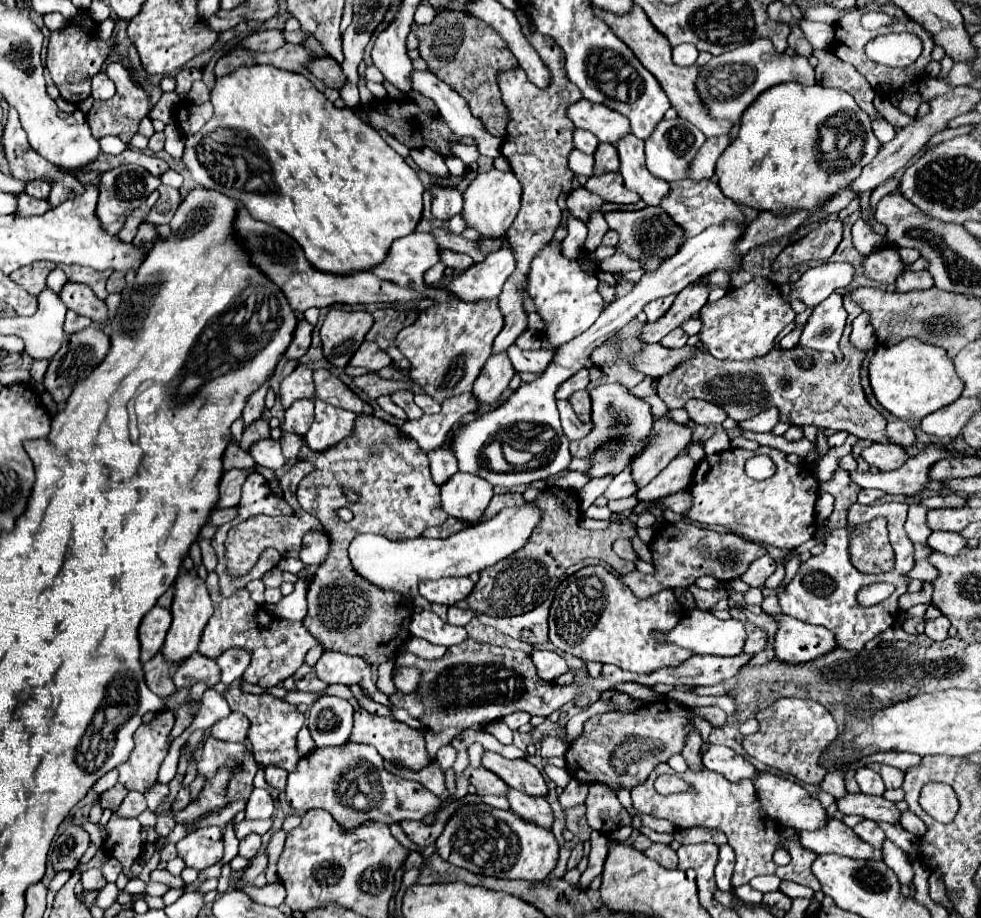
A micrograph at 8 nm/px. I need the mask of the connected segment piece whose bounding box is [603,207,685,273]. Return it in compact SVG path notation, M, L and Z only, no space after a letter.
M647 207L641 211L609 211L603 215L605 215L605 221L609 223L609 229L617 231L619 235L619 243L615 245L615 251L625 253L629 257L643 259L645 265L641 269L645 273L653 271L653 265L647 263L649 259L663 265L667 257L675 255L685 241L685 231L661 207Z

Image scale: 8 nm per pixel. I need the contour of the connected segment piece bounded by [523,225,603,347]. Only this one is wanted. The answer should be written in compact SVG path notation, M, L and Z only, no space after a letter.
M559 225L553 233L553 239L533 257L527 273L527 283L525 283L525 293L533 299L535 311L541 315L545 321L543 337L551 343L551 347L559 347L583 331L587 331L597 319L599 313L603 311L603 299L597 291L597 279L595 275L587 273L581 269L577 259L567 259L559 251L559 243L567 235L567 229Z

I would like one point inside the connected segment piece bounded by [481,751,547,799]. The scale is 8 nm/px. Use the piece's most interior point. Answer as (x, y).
(517, 773)

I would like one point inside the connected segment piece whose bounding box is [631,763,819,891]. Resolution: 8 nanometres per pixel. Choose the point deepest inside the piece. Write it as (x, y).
(714, 802)

